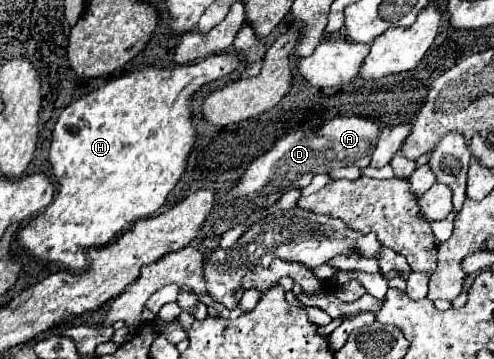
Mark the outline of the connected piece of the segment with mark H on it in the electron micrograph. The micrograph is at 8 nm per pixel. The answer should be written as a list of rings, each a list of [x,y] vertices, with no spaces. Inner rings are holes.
[[[223,53],[211,55],[191,65],[149,65],[129,75],[111,79],[107,85],[65,107],[59,121],[55,123],[49,149],[49,163],[57,181],[57,195],[45,211],[41,211],[19,231],[19,245],[27,247],[27,253],[35,259],[55,261],[71,271],[81,271],[87,265],[89,249],[109,245],[123,229],[153,215],[165,203],[167,195],[187,169],[187,157],[197,137],[191,115],[193,95],[203,85],[231,75],[239,63],[241,59],[237,55]]]

